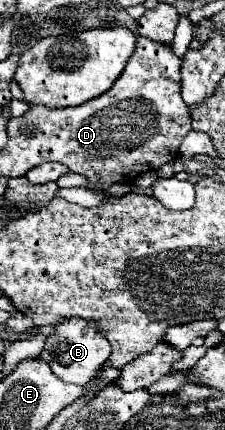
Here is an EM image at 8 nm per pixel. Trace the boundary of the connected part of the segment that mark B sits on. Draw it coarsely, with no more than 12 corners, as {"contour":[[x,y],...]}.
{"contour":[[65,319],[41,357],[65,383],[87,385],[111,355],[85,319]]}

